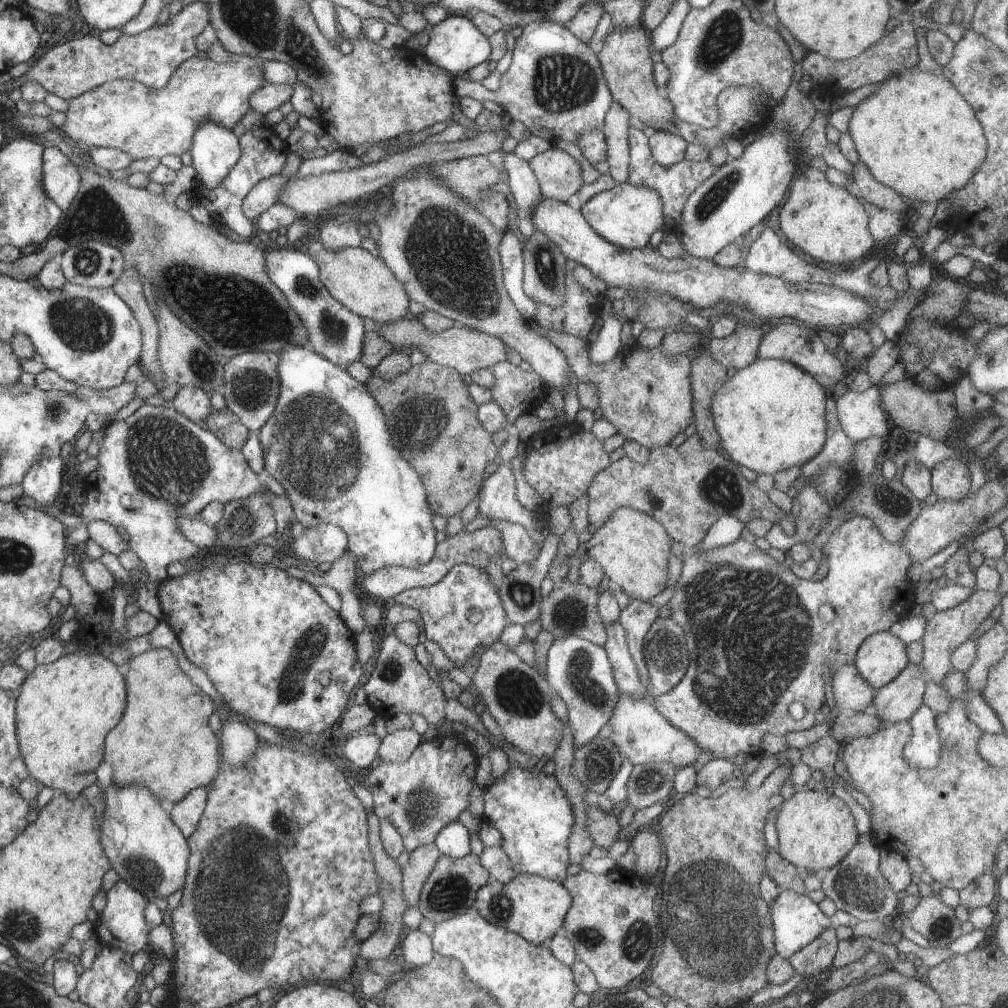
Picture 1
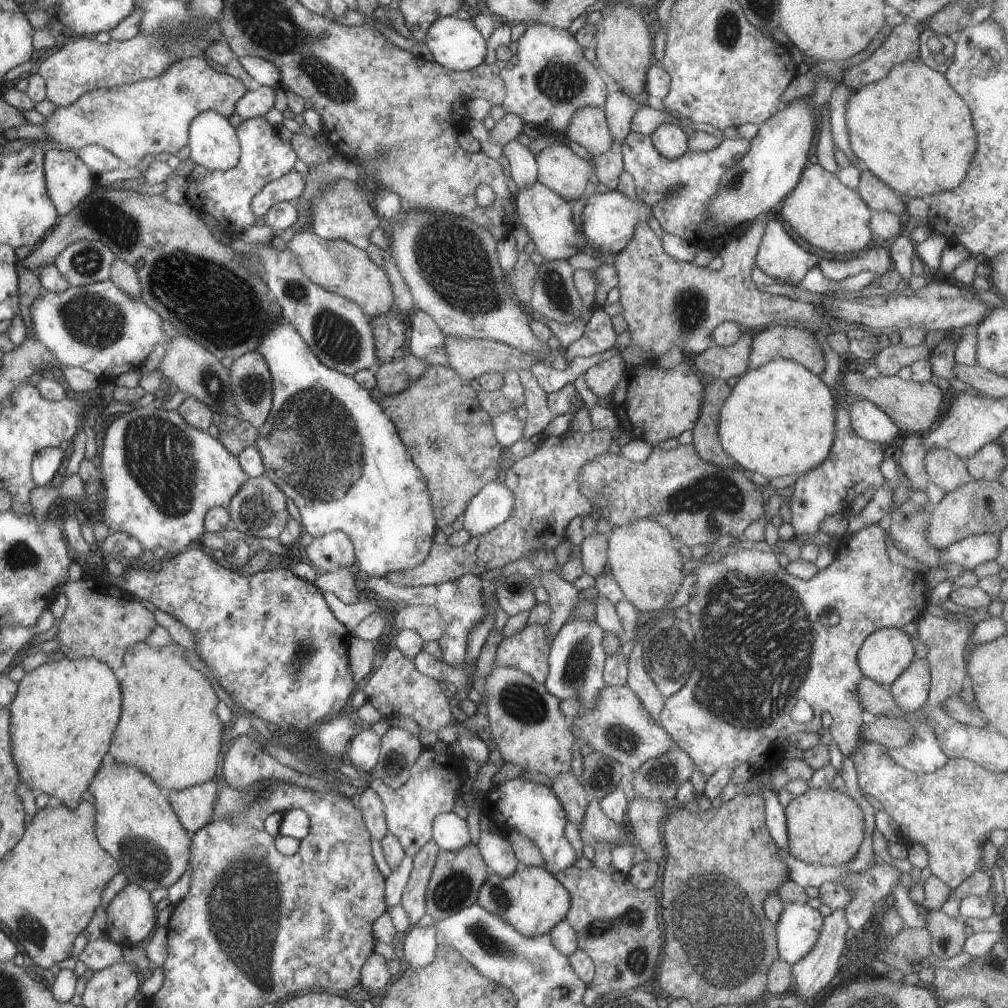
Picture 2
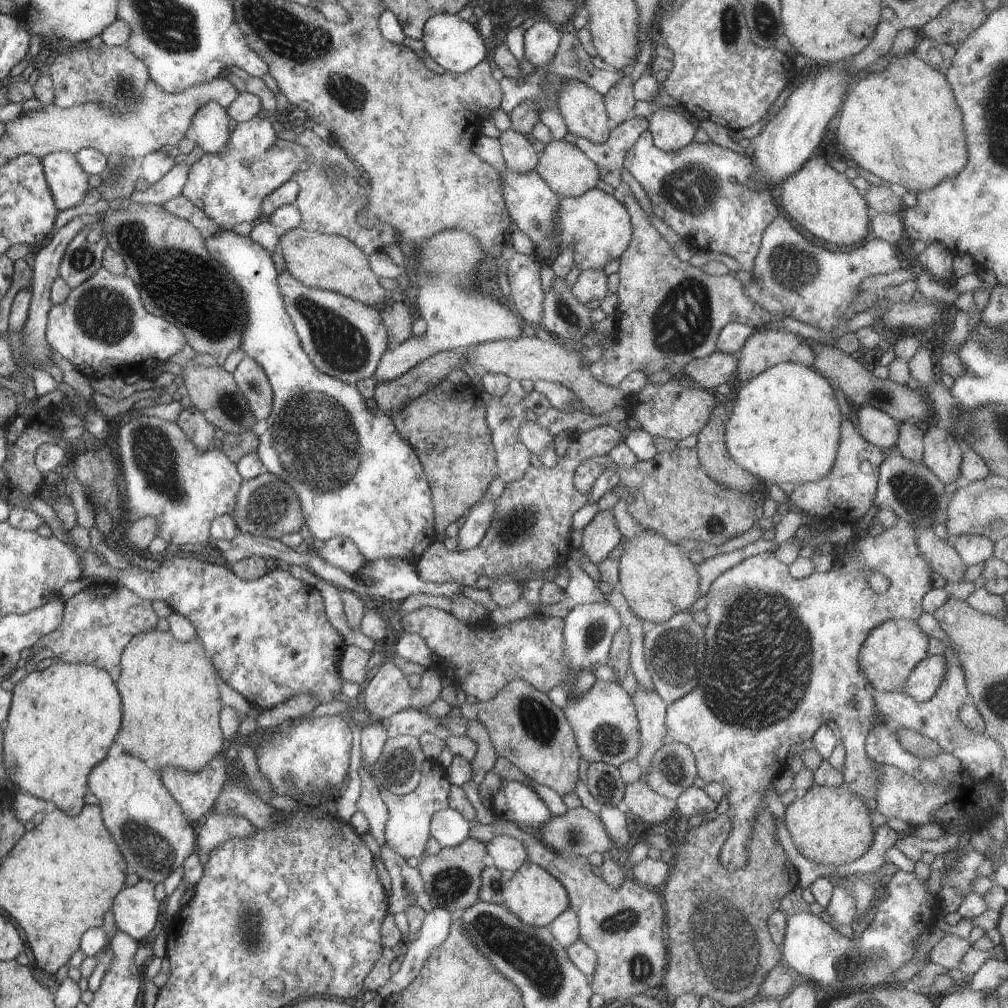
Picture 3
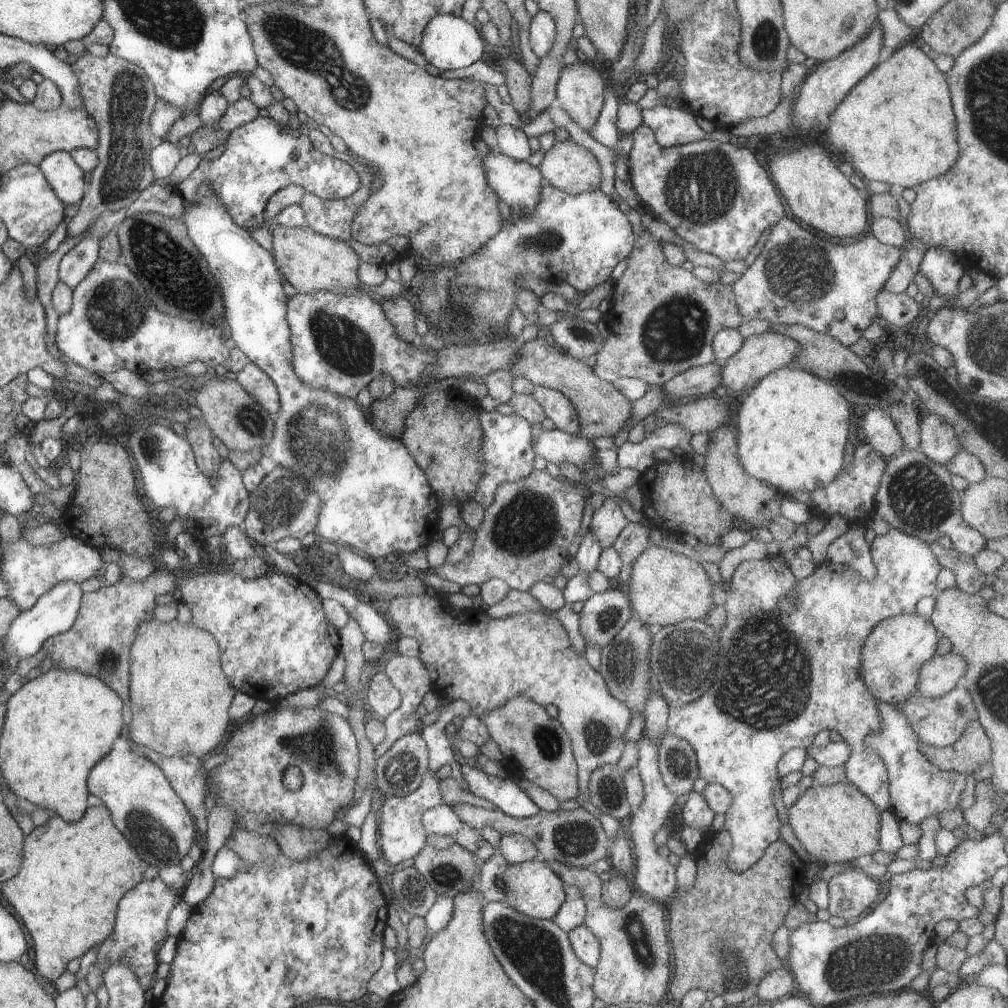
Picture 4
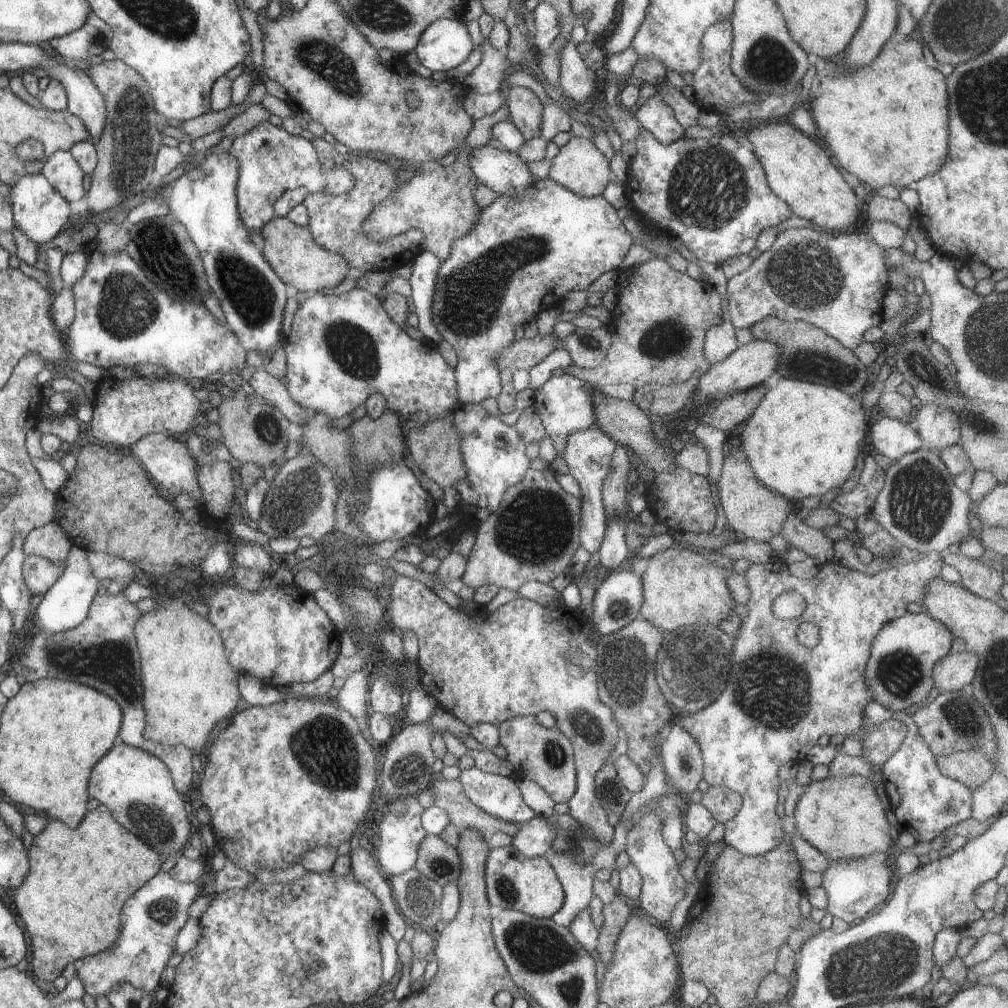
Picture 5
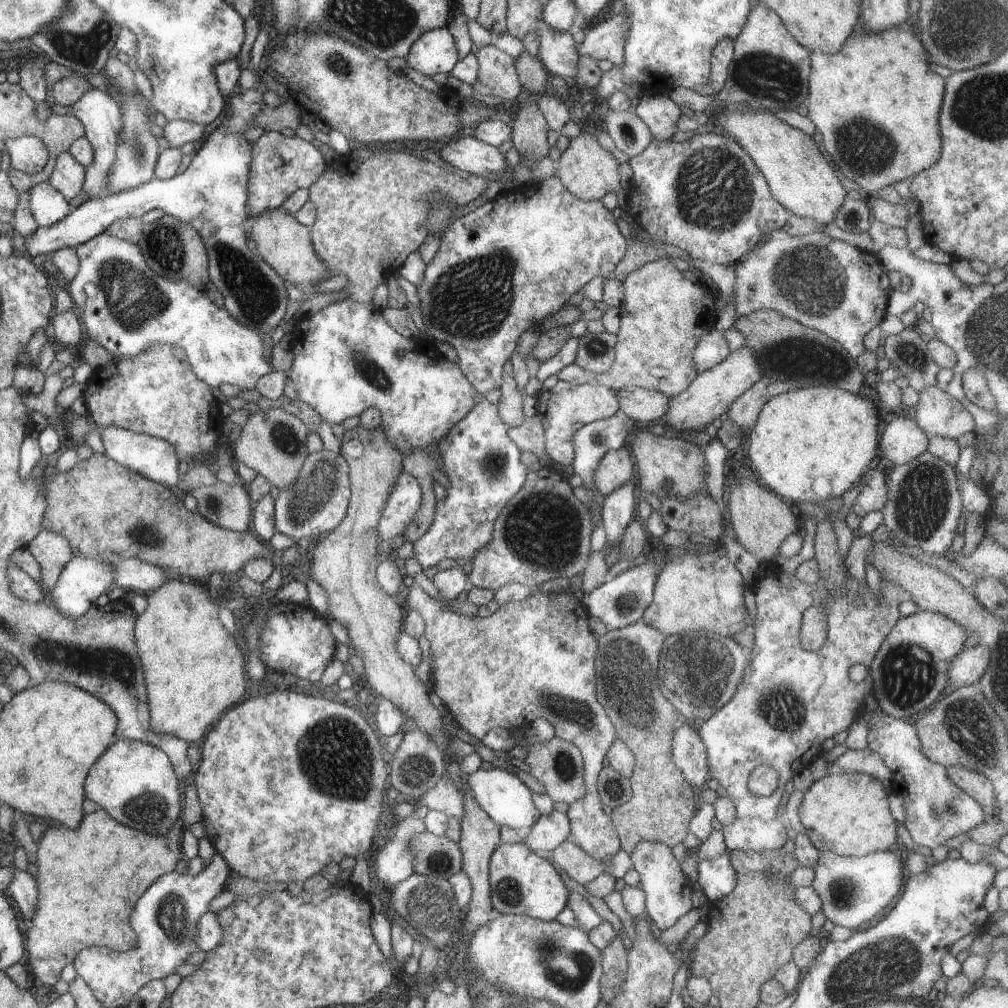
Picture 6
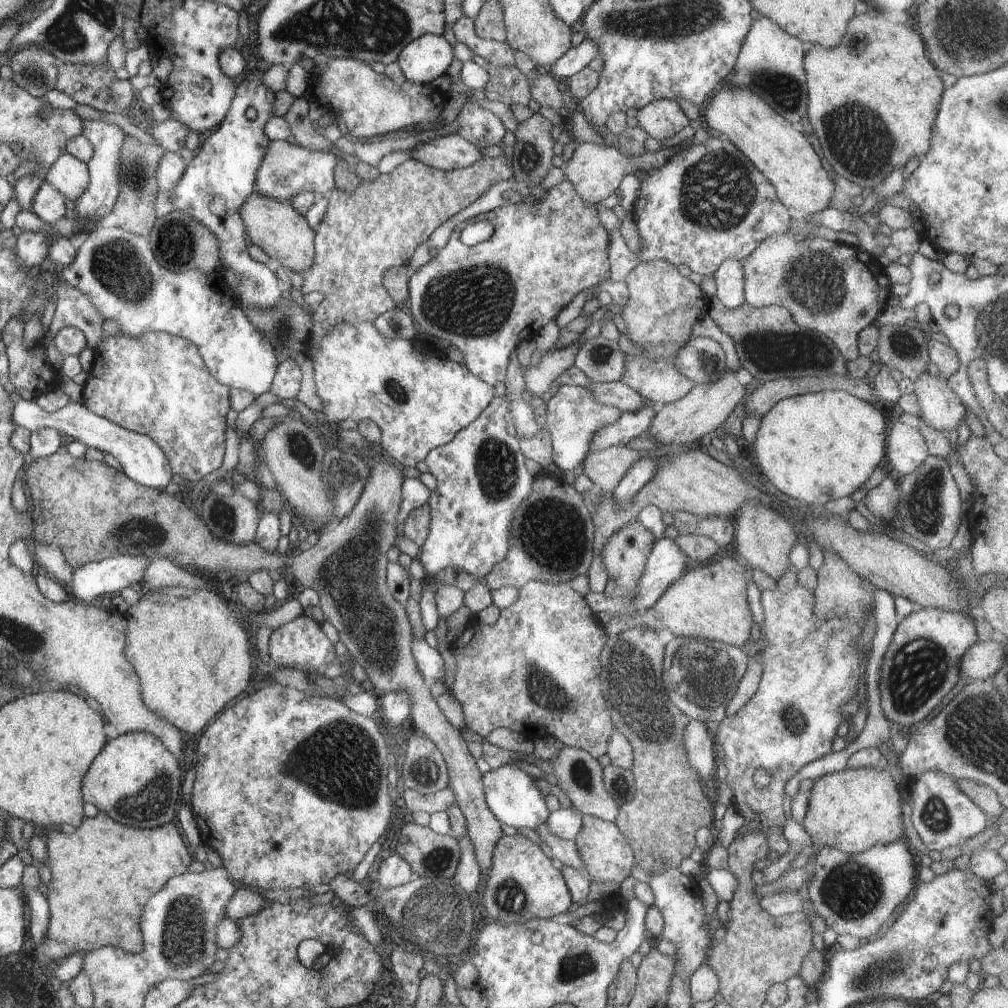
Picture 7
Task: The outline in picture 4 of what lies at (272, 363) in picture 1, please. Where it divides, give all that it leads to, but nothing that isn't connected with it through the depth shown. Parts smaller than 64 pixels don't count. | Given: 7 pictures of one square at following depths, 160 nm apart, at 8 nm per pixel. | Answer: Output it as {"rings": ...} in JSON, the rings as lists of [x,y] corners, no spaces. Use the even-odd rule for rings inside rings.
{"rings":[[[249,362],[243,370],[237,372],[237,381],[271,415],[276,416],[279,414],[281,411],[281,398],[278,388],[275,381],[259,365]]]}

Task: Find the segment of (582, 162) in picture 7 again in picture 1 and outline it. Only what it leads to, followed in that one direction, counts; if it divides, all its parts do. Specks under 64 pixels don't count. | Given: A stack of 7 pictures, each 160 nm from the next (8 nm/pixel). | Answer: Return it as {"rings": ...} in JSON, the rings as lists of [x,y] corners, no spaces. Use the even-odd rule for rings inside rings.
{"rings":[[[556,146],[529,160],[544,197],[565,202],[583,187],[582,167]]]}

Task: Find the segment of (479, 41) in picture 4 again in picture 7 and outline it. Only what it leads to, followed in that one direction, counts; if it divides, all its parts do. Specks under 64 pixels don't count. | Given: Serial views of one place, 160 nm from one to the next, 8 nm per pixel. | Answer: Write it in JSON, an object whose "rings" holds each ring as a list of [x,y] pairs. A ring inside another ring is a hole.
{"rings":[[[427,34],[412,40],[398,55],[400,70],[408,81],[430,85],[455,59],[453,46],[442,36]]]}

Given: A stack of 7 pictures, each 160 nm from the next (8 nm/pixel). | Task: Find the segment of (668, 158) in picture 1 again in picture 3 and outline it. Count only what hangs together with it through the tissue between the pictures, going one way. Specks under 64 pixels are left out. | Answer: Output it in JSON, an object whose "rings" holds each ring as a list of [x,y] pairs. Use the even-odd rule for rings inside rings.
{"rings":[[[660,109],[648,119],[649,131],[656,148],[664,152],[676,152],[694,141],[698,128],[688,118],[688,114],[672,109]]]}

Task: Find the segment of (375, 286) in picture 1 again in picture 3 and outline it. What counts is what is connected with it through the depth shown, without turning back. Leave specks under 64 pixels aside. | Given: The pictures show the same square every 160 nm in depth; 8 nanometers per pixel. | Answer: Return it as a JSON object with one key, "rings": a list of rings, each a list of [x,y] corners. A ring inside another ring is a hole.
{"rings":[[[290,229],[280,235],[278,248],[286,263],[285,270],[308,287],[340,293],[373,307],[380,307],[392,298],[380,286],[379,277],[370,269],[366,254],[346,237]]]}

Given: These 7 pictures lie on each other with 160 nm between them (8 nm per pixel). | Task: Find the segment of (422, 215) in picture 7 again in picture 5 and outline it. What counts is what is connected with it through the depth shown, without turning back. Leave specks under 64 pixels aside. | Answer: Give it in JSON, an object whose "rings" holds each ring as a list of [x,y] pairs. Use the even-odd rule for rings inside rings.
{"rings":[[[314,137],[311,143],[316,147],[318,160],[324,169],[345,168],[353,174],[355,180],[355,185],[348,192],[339,195],[322,191],[309,192],[303,200],[309,214],[307,226],[311,228],[312,236],[315,236],[319,245],[334,254],[339,254],[350,267],[360,269],[363,273],[394,271],[400,266],[412,263],[423,251],[425,236],[420,229],[407,230],[385,241],[370,240],[363,229],[364,221],[371,215],[374,207],[404,184],[401,183],[398,174],[403,167],[392,160],[369,154],[350,154],[334,161],[334,149],[323,138]]]}

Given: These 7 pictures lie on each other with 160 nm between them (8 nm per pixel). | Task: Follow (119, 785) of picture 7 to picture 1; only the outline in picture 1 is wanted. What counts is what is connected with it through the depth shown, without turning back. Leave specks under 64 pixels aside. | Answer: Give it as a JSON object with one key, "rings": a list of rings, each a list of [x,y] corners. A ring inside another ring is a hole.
{"rings":[[[111,783],[103,790],[105,807],[101,814],[103,835],[100,840],[121,880],[138,889],[148,900],[168,897],[182,888],[187,880],[186,866],[190,866],[191,850],[188,850],[184,832],[171,819],[166,804],[138,784],[118,788]]]}

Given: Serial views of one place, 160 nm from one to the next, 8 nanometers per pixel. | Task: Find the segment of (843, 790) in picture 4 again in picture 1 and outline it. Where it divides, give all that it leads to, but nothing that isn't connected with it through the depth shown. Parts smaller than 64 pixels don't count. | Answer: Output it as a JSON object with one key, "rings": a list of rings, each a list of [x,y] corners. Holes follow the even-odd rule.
{"rings":[[[800,790],[785,800],[777,809],[775,825],[779,836],[780,856],[797,867],[804,867],[810,872],[815,870],[828,870],[835,867],[856,846],[859,839],[854,823],[854,816],[848,804],[841,797],[828,794],[826,790]]]}

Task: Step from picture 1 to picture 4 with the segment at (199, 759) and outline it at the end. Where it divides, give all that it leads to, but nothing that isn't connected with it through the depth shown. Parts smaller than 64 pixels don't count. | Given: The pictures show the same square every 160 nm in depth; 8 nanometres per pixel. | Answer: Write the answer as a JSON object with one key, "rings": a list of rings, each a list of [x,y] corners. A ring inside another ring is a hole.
{"rings":[[[156,617],[139,624],[138,638],[131,648],[131,686],[129,689],[131,690],[131,702],[129,703],[129,735],[135,744],[155,750],[157,753],[167,757],[174,756],[175,754],[204,756],[204,754],[212,753],[214,748],[218,749],[218,746],[222,745],[222,740],[226,738],[226,732],[228,732],[228,726],[230,726],[230,704],[232,704],[232,698],[234,698],[238,692],[223,671],[221,648],[215,636],[212,636],[212,633],[201,629],[198,625],[192,624],[191,622],[181,623],[178,619],[174,619],[170,622],[163,623]]]}

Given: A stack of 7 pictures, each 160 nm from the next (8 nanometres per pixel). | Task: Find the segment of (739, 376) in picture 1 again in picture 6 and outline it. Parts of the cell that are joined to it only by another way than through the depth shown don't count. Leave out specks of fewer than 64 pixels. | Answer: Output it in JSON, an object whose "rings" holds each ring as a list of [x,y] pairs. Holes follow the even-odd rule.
{"rings":[[[816,386],[815,388],[804,388],[804,389],[794,389],[785,392],[781,395],[776,395],[774,398],[768,400],[768,402],[762,407],[759,412],[757,423],[745,433],[748,439],[748,457],[752,464],[752,468],[756,470],[759,476],[758,482],[760,482],[764,487],[774,491],[784,500],[789,503],[801,503],[801,502],[812,502],[822,504],[826,500],[831,498],[836,498],[837,496],[842,497],[842,494],[847,490],[850,490],[860,481],[862,476],[865,476],[870,470],[870,464],[872,460],[880,454],[879,450],[879,440],[878,440],[878,418],[883,412],[874,398],[864,398],[858,394],[852,394],[851,392],[839,389],[830,388],[825,386]]]}

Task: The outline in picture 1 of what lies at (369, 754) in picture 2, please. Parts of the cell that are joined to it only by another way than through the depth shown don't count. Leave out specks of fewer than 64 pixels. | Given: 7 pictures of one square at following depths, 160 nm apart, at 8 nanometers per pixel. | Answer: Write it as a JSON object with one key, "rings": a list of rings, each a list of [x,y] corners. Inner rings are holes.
{"rings":[[[370,729],[348,737],[348,741],[342,748],[347,760],[360,768],[371,767],[378,758],[378,750],[381,744],[380,738]]]}

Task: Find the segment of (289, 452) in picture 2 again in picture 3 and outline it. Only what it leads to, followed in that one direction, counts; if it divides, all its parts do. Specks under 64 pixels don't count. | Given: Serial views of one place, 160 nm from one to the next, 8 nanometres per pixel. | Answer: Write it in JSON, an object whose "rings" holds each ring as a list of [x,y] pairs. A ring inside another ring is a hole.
{"rings":[[[224,229],[206,238],[207,249],[230,273],[244,296],[247,313],[241,336],[241,350],[249,359],[259,361],[274,389],[274,410],[266,420],[266,431],[258,437],[256,454],[265,470],[285,480],[300,496],[311,540],[326,542],[335,536],[350,539],[367,561],[397,558],[416,564],[422,553],[436,541],[434,505],[431,488],[422,463],[400,436],[388,414],[372,414],[355,385],[320,373],[312,364],[296,332],[294,321],[284,308],[283,293],[278,288],[278,270],[272,256],[249,236],[238,236]]]}

